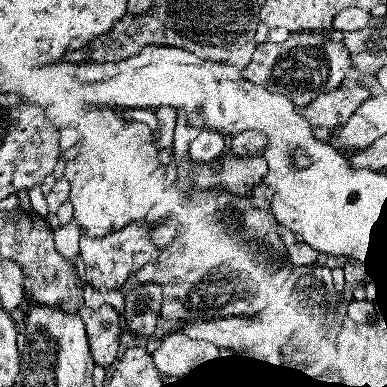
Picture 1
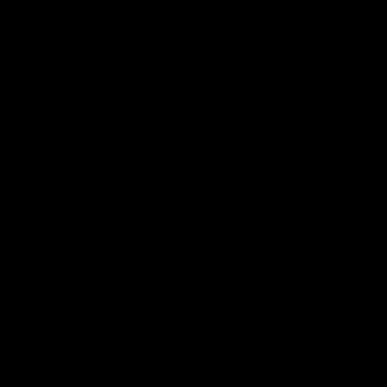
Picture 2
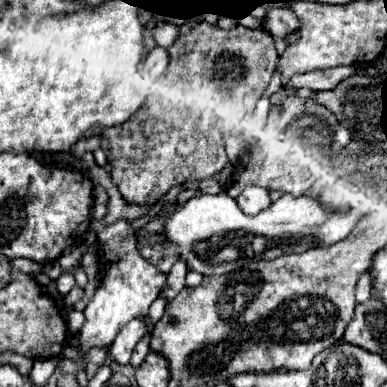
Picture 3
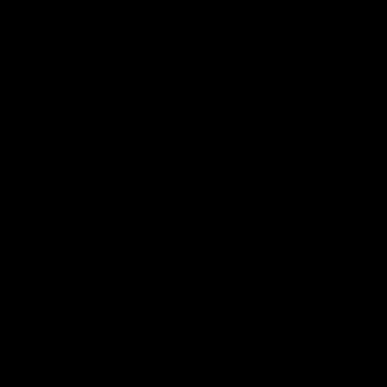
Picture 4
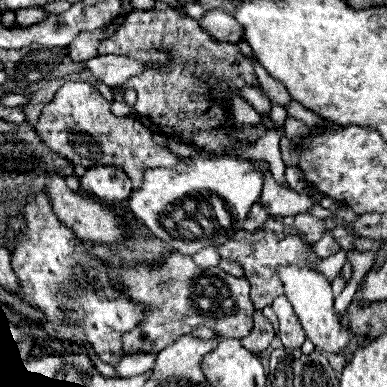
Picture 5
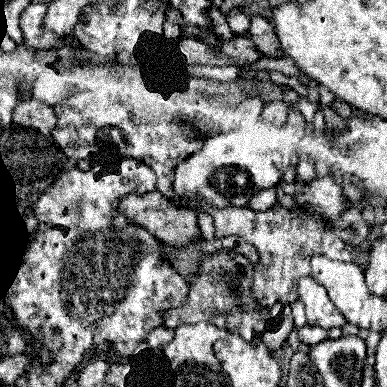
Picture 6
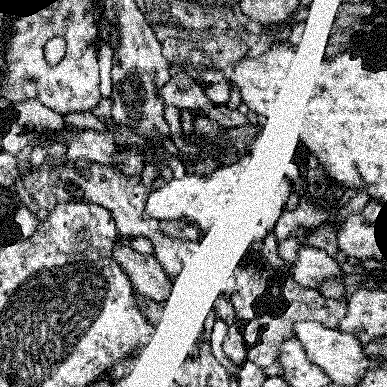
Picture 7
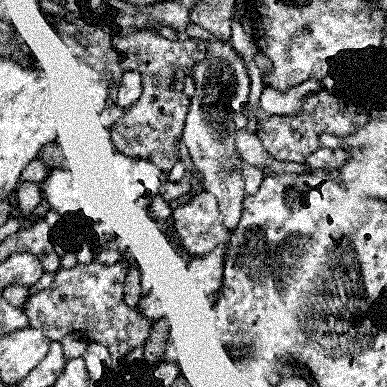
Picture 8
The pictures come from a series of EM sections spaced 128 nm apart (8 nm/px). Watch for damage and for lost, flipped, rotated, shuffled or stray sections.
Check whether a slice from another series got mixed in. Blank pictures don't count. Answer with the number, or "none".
none

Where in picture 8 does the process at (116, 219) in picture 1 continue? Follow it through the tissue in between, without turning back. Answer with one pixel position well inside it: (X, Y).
(15, 355)

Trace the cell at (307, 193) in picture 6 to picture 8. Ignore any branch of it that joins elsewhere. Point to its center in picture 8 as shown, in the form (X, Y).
(22, 269)

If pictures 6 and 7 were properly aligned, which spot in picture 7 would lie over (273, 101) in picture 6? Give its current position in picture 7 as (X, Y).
(210, 132)

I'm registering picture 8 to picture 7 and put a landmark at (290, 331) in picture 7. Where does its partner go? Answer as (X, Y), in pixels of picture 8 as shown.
(67, 318)

